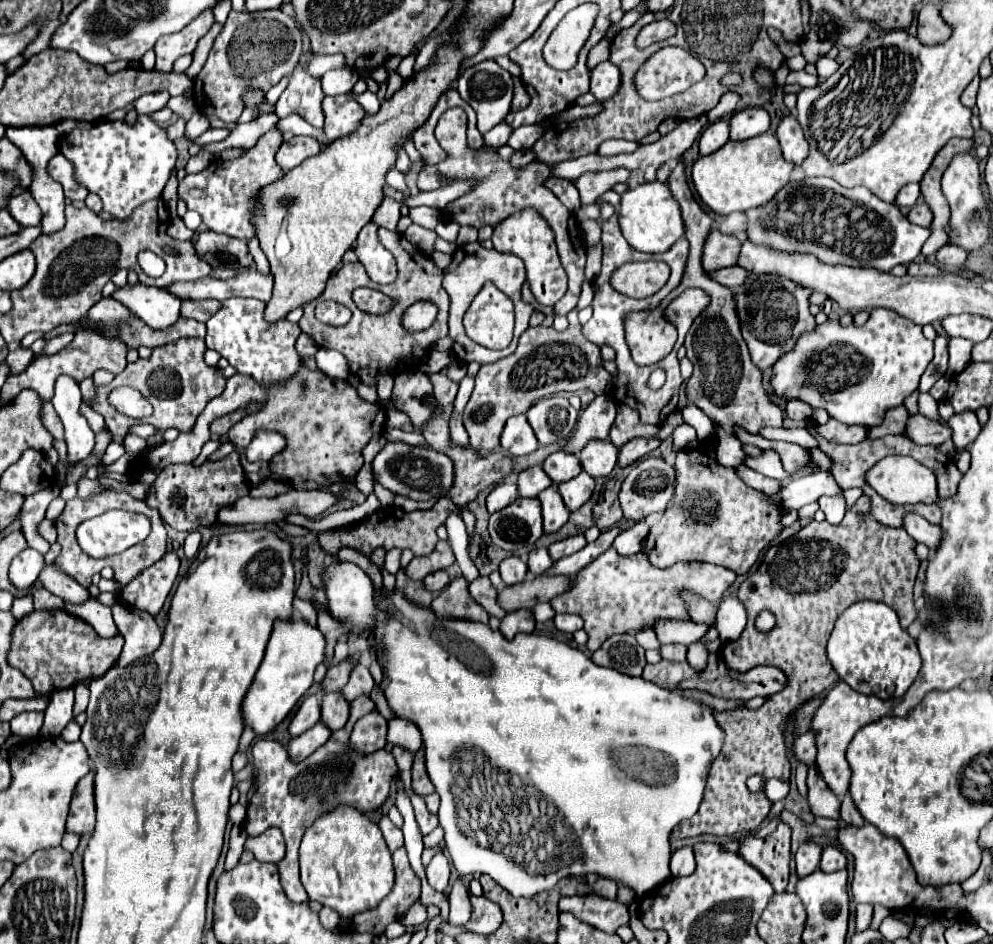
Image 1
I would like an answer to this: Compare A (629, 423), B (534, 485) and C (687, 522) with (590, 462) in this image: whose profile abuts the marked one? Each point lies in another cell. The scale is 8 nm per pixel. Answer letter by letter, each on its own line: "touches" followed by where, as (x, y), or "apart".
A: touches (612, 443)
B: apart
C: apart

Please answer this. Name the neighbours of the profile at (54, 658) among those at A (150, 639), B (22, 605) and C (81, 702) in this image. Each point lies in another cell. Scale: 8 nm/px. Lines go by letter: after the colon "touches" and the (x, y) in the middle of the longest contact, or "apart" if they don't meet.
A: touches (121, 648)
B: touches (26, 615)
C: touches (79, 683)

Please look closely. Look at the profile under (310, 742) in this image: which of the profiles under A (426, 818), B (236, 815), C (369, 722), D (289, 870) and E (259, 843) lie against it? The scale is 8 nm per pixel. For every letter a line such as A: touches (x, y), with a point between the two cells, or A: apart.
A: apart
B: apart
C: apart
D: touches (309, 754)
E: apart

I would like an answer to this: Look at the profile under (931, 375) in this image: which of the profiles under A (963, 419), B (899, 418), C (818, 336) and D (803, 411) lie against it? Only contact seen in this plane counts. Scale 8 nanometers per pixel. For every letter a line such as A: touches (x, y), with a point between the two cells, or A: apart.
A: apart
B: apart
C: touches (927, 366)
D: apart

